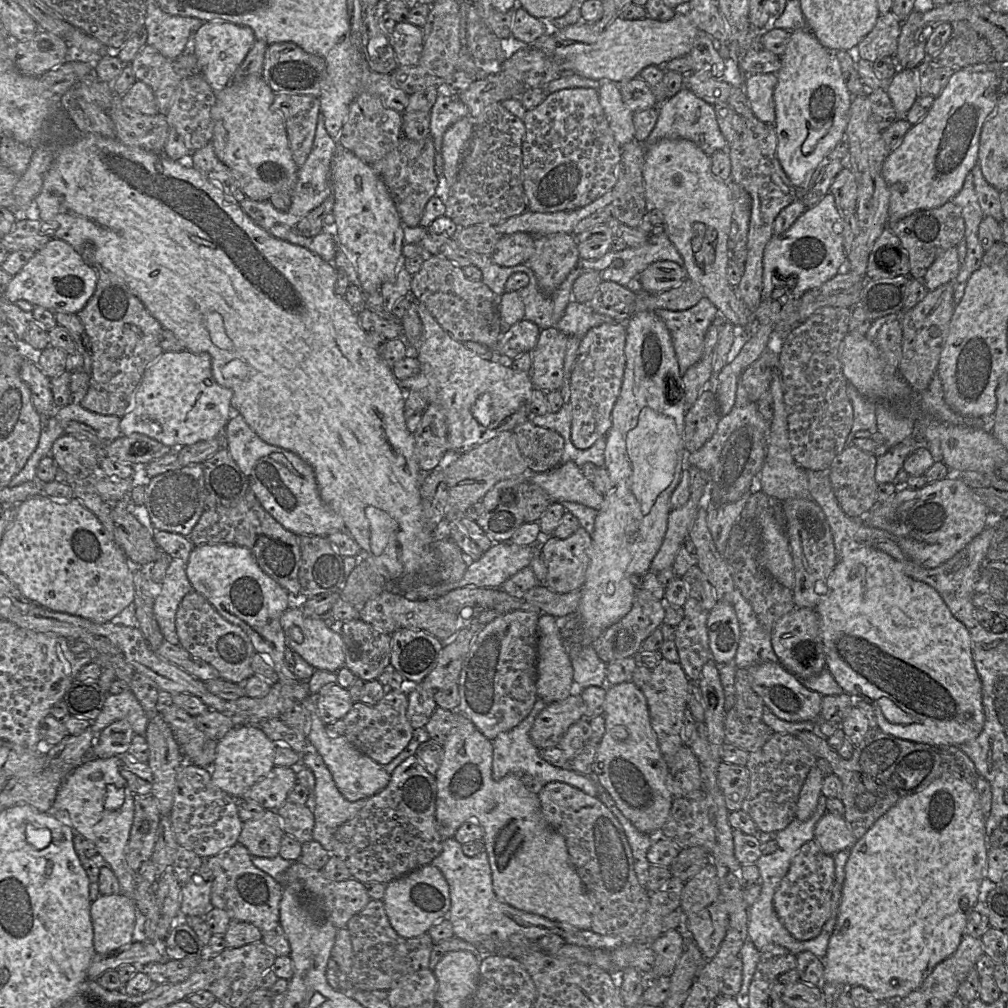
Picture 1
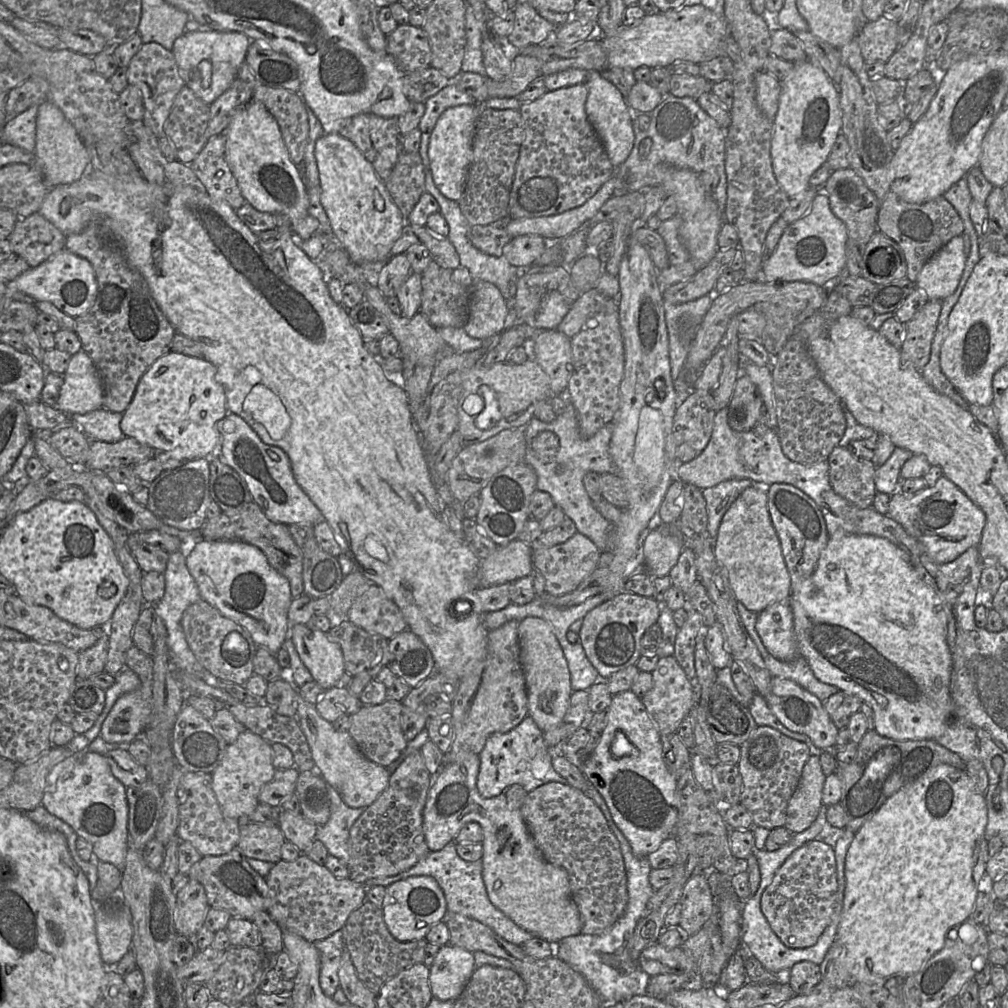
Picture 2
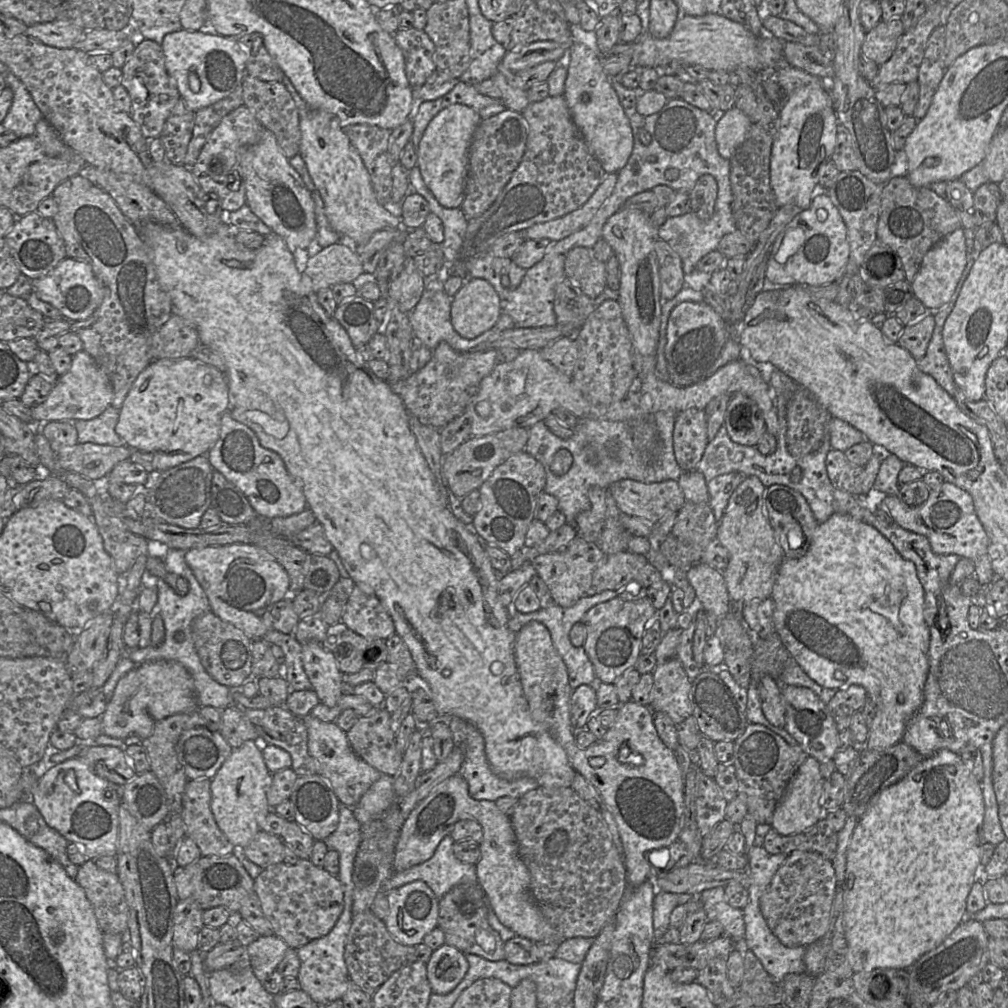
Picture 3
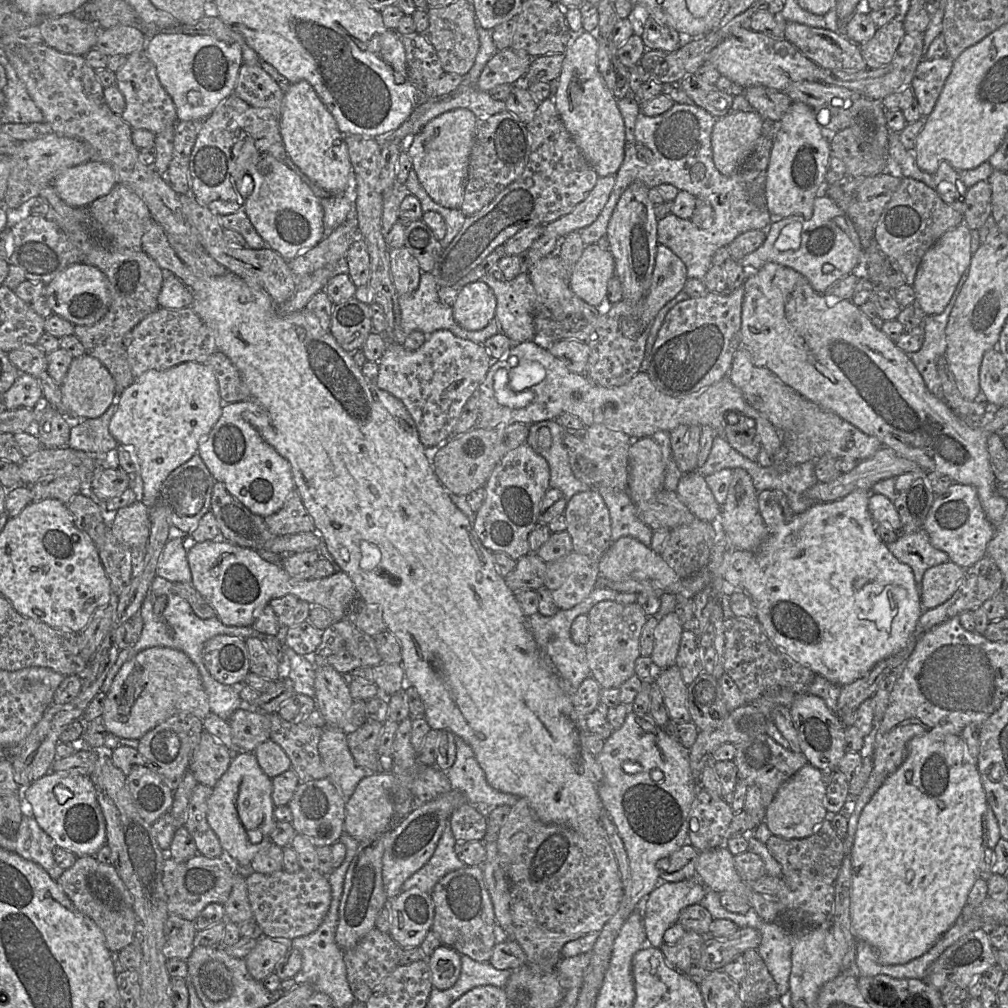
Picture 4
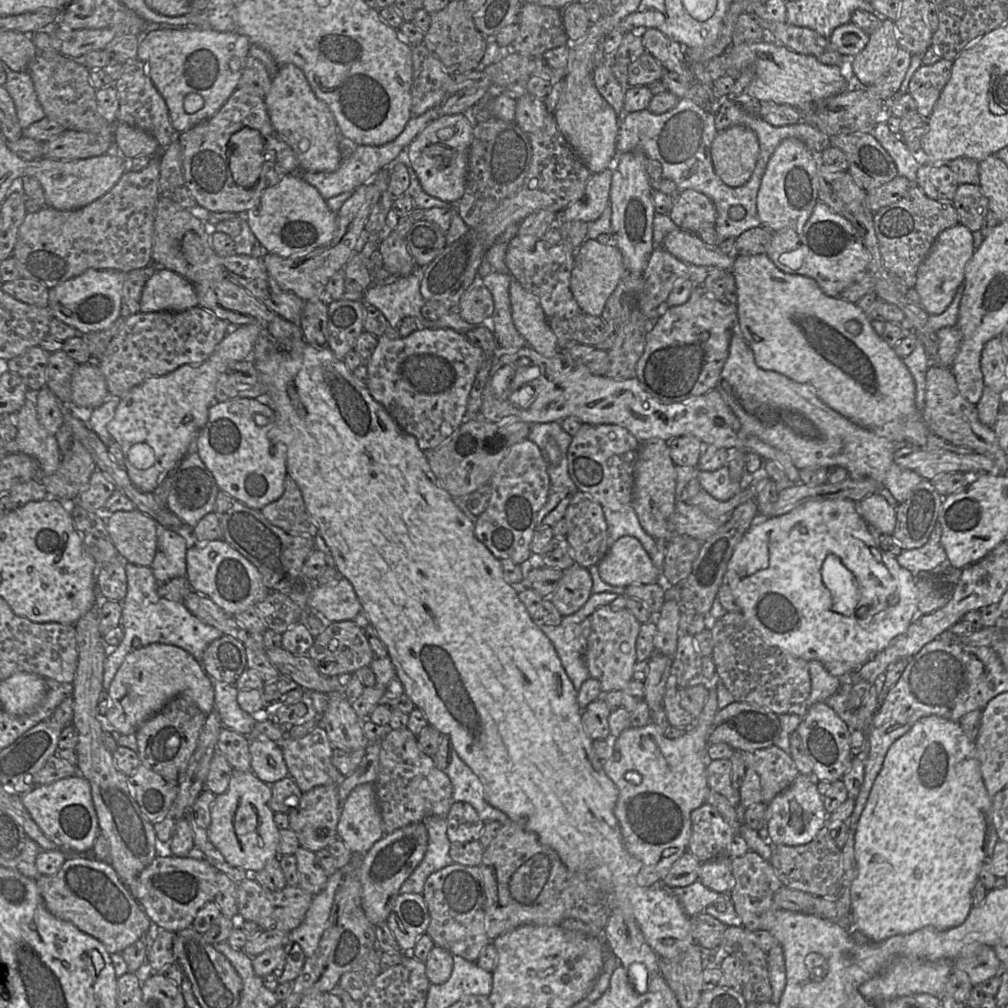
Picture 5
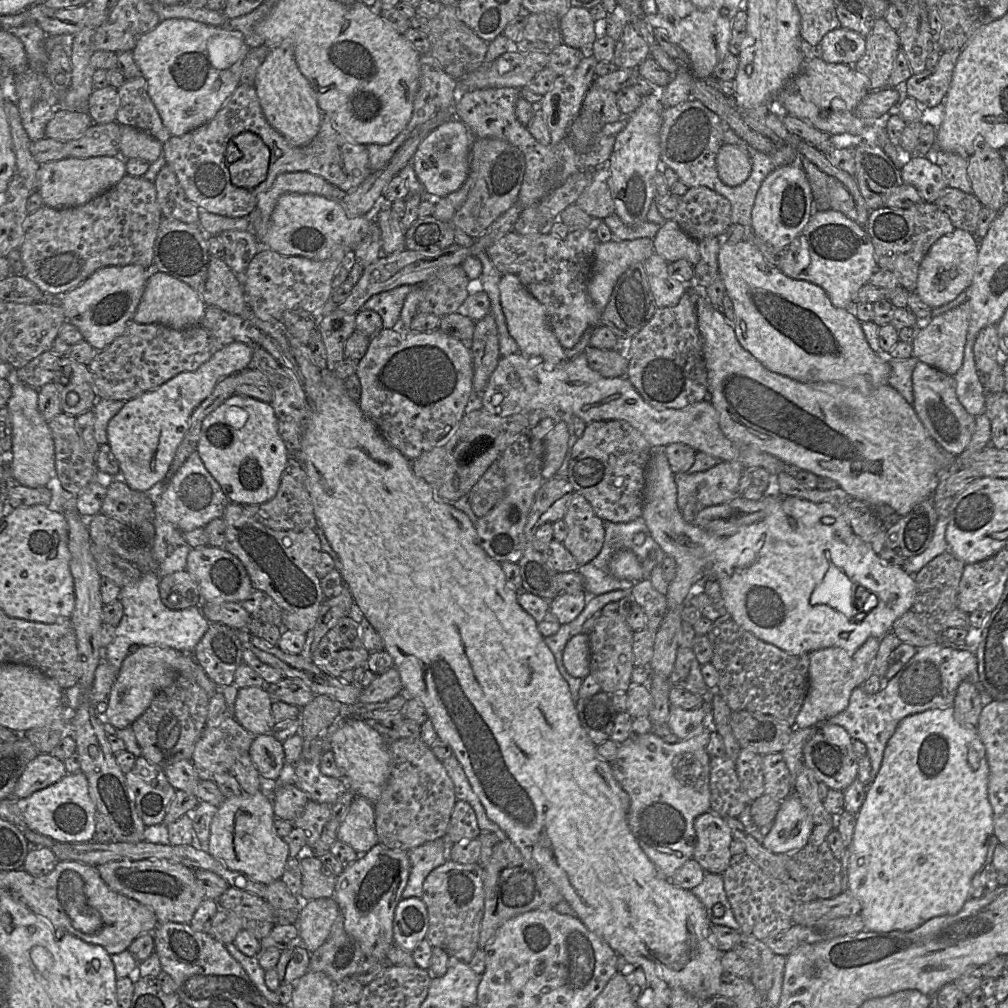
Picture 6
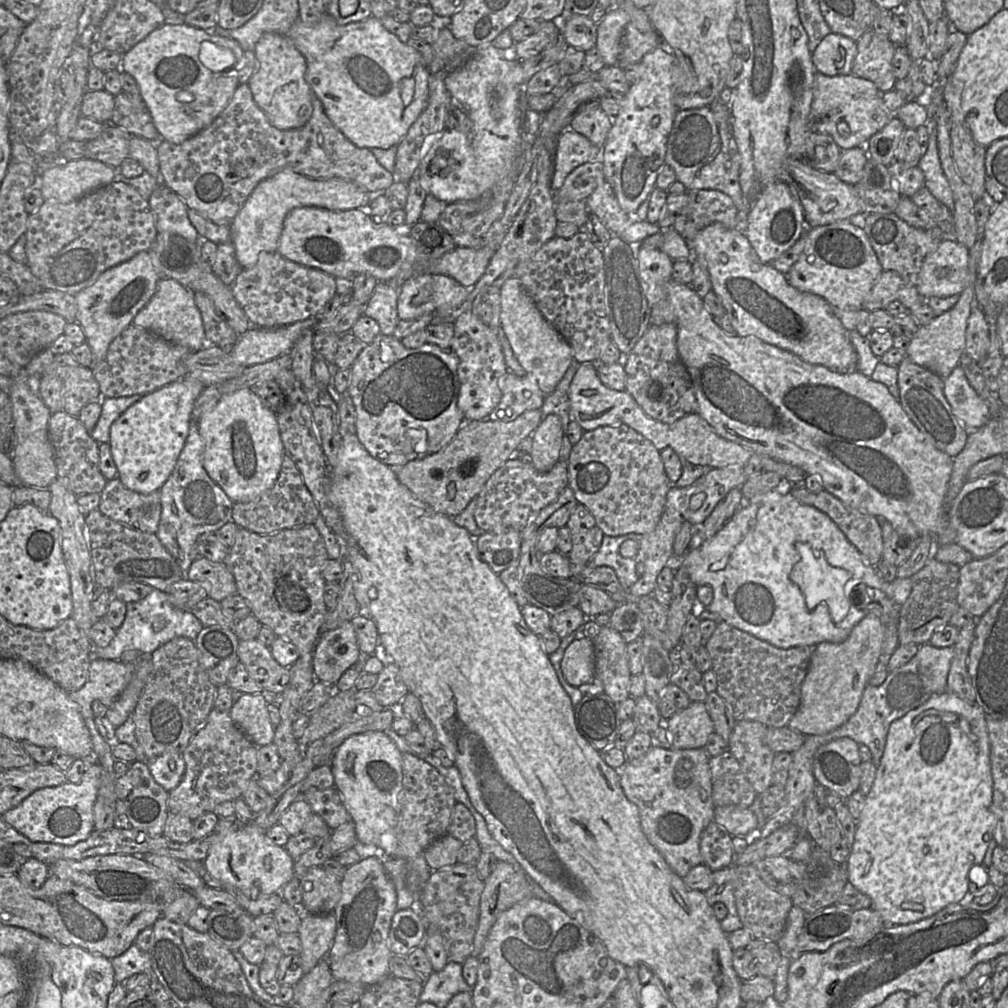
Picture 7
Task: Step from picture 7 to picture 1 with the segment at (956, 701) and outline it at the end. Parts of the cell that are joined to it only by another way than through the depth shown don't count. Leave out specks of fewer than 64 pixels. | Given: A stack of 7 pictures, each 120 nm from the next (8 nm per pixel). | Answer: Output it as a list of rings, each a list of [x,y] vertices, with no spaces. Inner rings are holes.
[[[943,776],[934,780],[920,792],[901,798],[883,814],[850,849],[845,865],[845,879],[837,921],[829,940],[826,956],[823,958],[823,982],[838,983],[848,987],[862,986],[880,1001],[900,1001],[903,997],[918,989],[935,966],[956,951],[962,937],[966,934],[967,919],[970,912],[977,901],[980,898],[985,899],[988,893],[988,886],[982,885],[986,877],[989,849],[985,824],[986,815],[982,811],[975,787],[957,776]]]

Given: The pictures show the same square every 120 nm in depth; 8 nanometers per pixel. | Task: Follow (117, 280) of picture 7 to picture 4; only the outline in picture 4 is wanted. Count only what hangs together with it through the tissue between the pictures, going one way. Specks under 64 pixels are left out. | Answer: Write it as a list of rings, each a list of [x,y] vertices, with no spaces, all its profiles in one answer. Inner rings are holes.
[[[71,264],[45,287],[46,299],[53,314],[68,320],[74,325],[92,325],[99,321],[108,310],[110,294],[107,278],[93,265]]]

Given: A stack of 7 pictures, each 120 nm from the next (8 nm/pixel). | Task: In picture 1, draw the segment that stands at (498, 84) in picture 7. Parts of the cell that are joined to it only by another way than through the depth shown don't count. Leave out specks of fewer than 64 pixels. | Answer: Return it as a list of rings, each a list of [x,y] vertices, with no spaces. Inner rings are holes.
[[[464,117],[451,125],[443,136],[443,172],[450,188],[457,179],[458,171],[472,136],[473,119]]]

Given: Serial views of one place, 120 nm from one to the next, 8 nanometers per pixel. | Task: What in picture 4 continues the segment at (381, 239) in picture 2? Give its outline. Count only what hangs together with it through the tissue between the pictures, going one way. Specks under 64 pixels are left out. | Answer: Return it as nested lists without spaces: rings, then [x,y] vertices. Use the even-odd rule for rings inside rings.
[[[308,82],[292,83],[284,93],[279,130],[288,157],[308,178],[330,193],[345,191],[352,164],[344,135]]]

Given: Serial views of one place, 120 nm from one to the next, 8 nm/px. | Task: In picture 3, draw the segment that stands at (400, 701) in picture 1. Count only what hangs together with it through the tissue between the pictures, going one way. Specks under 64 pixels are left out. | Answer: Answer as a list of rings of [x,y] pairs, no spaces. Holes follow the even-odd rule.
[[[374,707],[367,716],[358,718],[346,732],[353,752],[382,774],[395,775],[403,754],[396,748],[396,734],[390,728],[391,713]]]

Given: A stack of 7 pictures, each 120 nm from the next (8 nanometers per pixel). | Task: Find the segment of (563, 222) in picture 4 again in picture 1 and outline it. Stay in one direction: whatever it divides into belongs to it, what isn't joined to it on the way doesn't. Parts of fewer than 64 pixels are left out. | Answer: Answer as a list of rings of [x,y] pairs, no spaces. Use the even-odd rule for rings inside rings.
[[[610,190],[595,201],[571,210],[542,213],[526,209],[522,214],[510,217],[494,227],[500,235],[516,232],[528,233],[533,237],[559,232],[572,234],[582,219],[609,205],[613,197],[613,191]]]

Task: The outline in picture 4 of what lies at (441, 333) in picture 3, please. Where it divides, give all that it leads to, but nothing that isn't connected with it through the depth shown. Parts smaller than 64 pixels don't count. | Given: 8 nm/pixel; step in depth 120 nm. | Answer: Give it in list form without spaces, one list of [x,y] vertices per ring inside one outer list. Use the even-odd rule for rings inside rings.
[[[422,272],[417,289],[411,294],[399,295],[398,303],[401,310],[401,328],[404,335],[416,330],[429,335],[434,331],[446,329],[459,338],[483,344],[489,337],[500,332],[499,323],[495,317],[481,330],[469,331],[460,327],[453,317],[452,307],[440,302],[437,283],[431,272]]]

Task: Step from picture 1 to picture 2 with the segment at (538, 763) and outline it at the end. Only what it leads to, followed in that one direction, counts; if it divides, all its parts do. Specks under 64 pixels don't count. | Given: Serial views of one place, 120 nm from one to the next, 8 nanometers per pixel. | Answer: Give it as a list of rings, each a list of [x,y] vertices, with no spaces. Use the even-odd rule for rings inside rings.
[[[529,715],[519,725],[506,733],[496,732],[491,734],[487,738],[484,748],[479,753],[479,758],[477,790],[483,798],[498,796],[513,784],[521,785],[527,792],[548,782],[568,784],[552,767],[552,750],[544,743],[543,732]],[[535,757],[544,758],[545,766],[537,767],[542,772],[548,770],[543,778],[535,778],[532,772]]]

